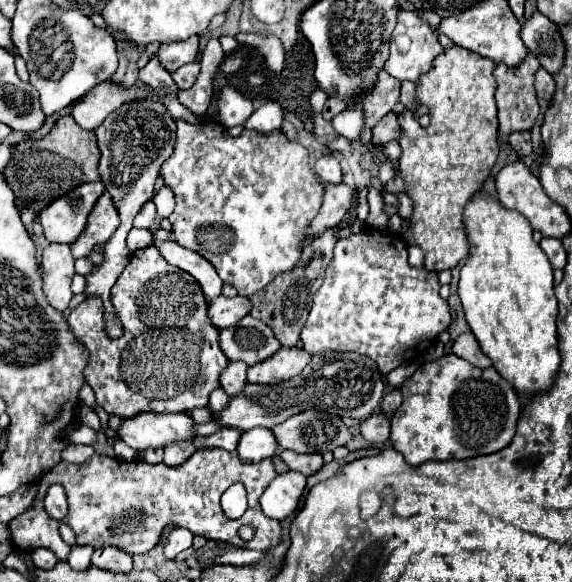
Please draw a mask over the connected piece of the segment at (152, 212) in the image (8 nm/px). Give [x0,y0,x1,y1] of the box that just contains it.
[135,201,157,229]

